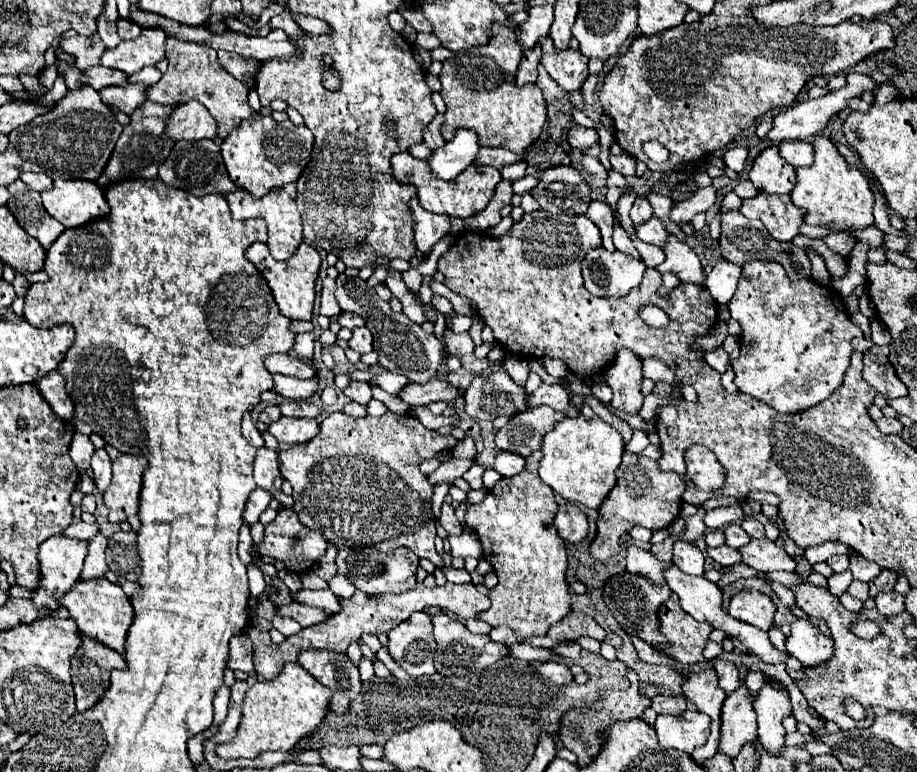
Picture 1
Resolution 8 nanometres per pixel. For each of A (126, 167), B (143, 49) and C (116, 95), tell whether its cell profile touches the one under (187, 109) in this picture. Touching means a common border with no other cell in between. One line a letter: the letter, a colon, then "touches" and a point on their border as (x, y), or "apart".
A: touches (166, 125)
B: apart
C: apart

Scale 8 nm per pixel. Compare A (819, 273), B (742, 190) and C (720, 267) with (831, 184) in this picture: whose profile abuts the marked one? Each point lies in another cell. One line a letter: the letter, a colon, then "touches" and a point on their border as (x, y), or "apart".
A: apart
B: apart
C: apart

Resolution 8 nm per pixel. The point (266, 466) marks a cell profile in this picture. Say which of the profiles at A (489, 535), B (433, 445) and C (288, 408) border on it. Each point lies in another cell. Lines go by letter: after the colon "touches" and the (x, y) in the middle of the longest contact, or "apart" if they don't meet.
A: apart
B: touches (278, 464)
C: apart

